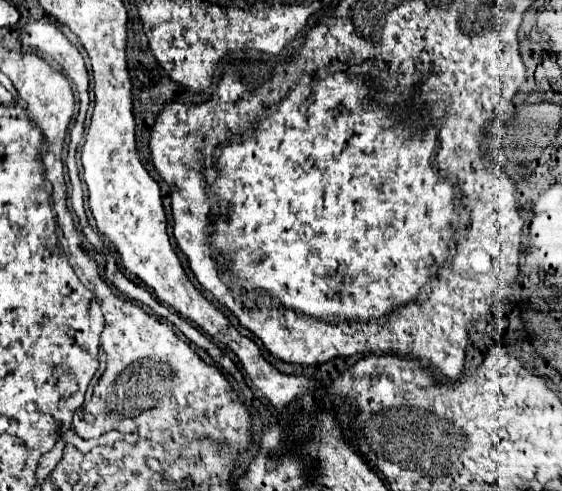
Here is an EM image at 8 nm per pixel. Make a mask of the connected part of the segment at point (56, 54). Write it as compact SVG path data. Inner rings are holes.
M47 20L29 22L21 32L21 44L35 46L41 54L57 62L61 70L67 74L67 78L71 78L73 84L77 86L81 108L79 108L75 126L71 130L71 136L79 138L79 134L83 132L83 120L85 120L85 112L89 104L89 92L87 92L89 76L87 76L87 68L85 68L81 52L65 38L65 34L55 24Z

